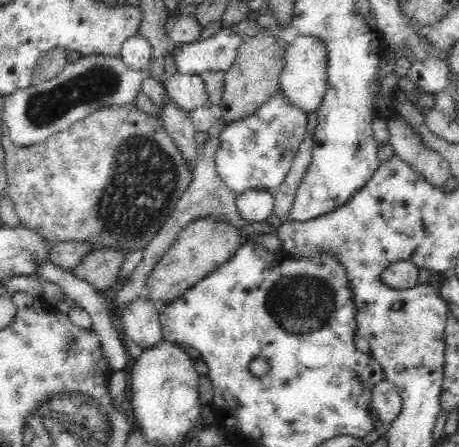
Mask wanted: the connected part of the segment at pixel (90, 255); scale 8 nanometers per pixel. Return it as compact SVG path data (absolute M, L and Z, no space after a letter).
M113 247L86 252L71 270L72 276L87 282L96 291L106 292L116 283L125 254Z

